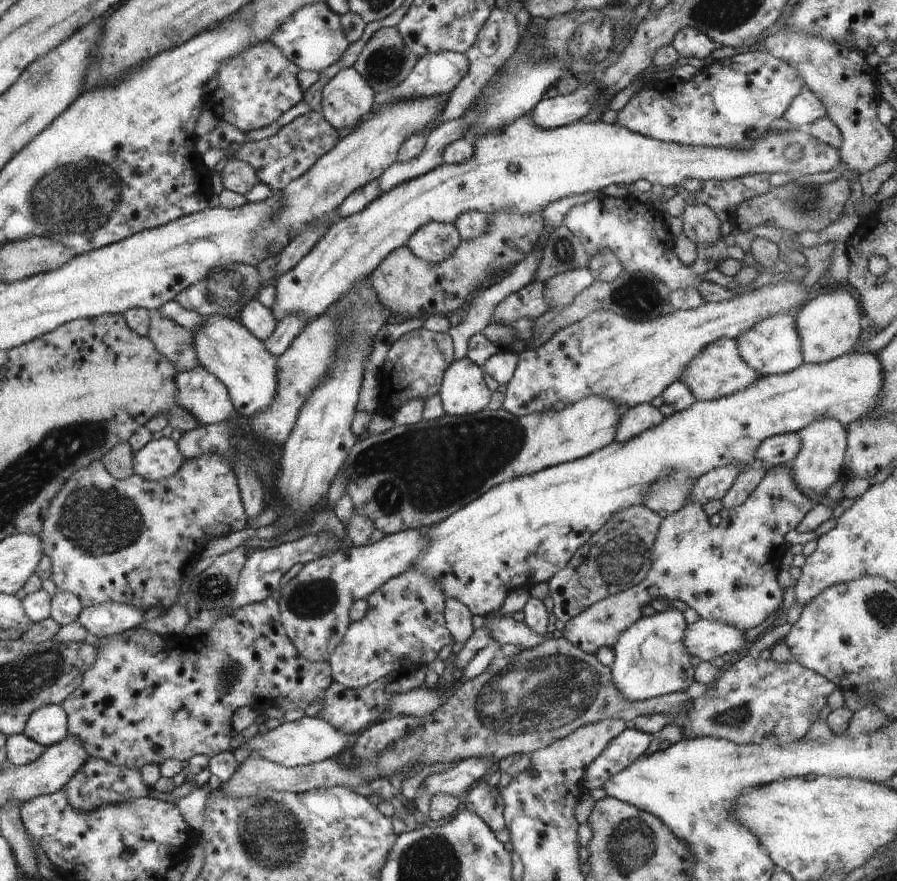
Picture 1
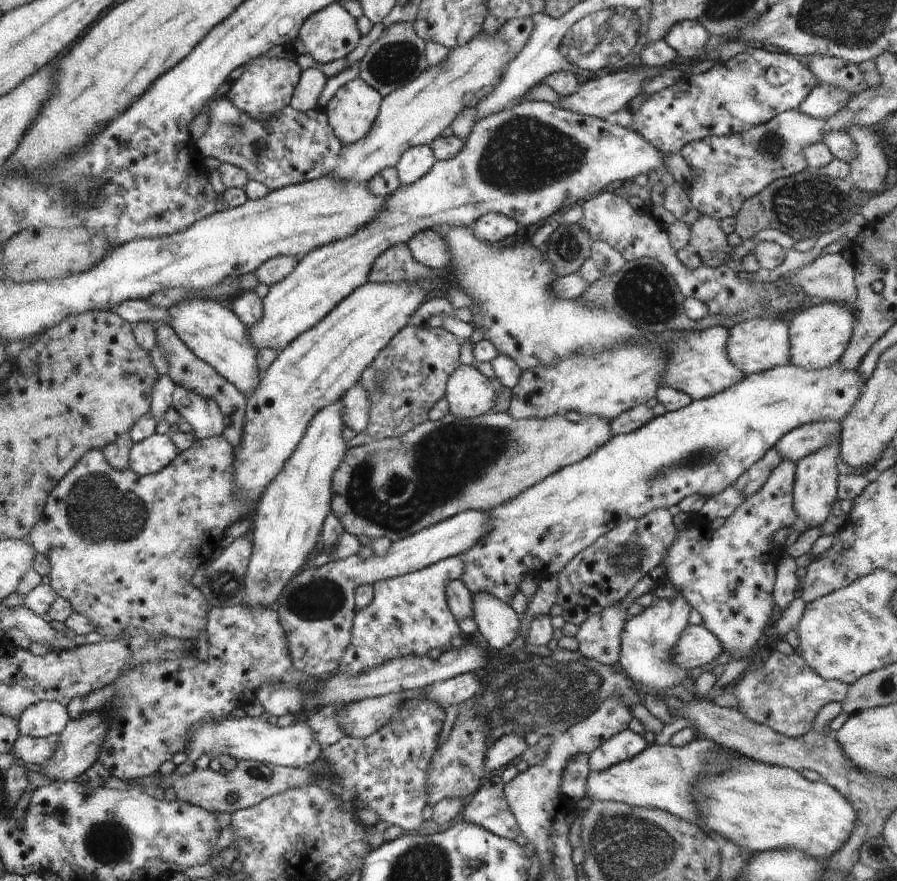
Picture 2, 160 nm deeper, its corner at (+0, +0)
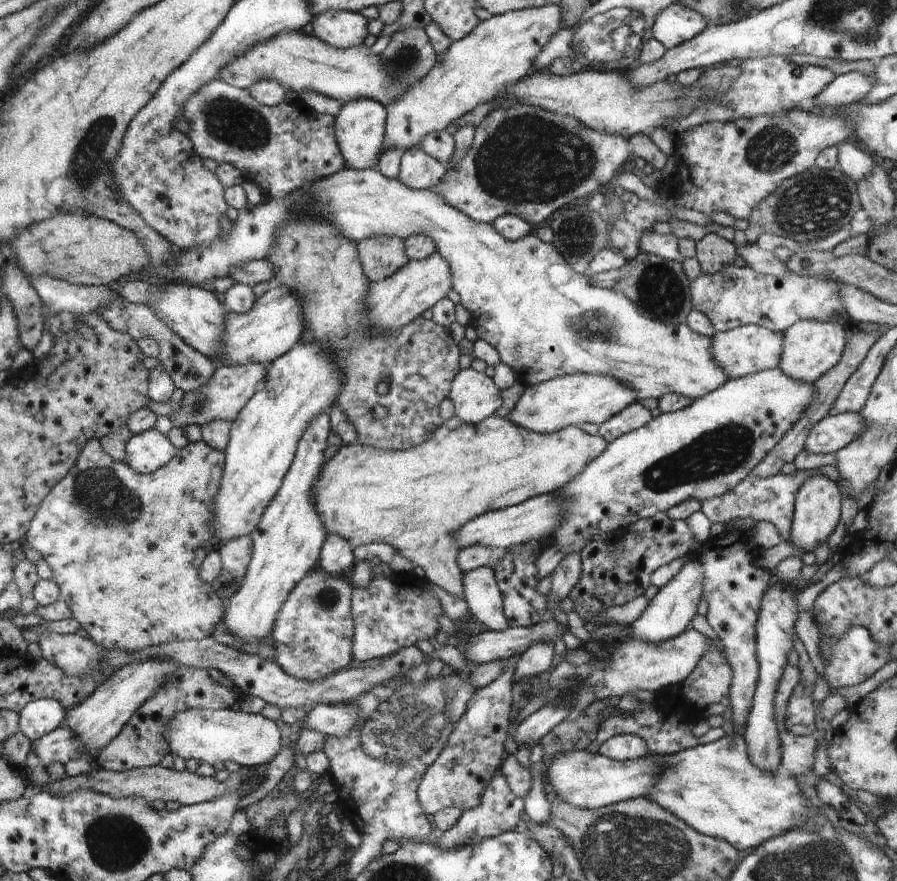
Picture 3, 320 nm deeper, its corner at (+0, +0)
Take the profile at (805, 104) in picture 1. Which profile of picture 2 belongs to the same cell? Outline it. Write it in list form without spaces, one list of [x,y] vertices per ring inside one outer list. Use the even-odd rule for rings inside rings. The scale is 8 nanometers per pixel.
[[[829,84],[816,85],[797,108],[817,119],[827,119],[842,110],[852,98],[844,89]]]

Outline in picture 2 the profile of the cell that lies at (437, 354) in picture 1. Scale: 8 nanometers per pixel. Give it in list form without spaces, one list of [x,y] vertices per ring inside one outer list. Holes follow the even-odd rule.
[[[427,324],[406,325],[399,330],[386,348],[383,348],[362,372],[359,383],[367,392],[369,400],[368,424],[365,433],[369,434],[372,440],[384,438],[398,438],[416,425],[429,420],[429,412],[433,404],[445,396],[448,377],[461,365],[459,356],[461,353],[461,342],[451,332],[442,327],[431,327]],[[384,372],[385,381],[376,382],[376,373]]]

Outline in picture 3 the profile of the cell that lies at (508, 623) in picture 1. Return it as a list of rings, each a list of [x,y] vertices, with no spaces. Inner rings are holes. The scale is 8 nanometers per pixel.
[[[478,567],[463,574],[463,599],[470,614],[491,631],[508,627],[503,613],[503,598],[490,567]]]

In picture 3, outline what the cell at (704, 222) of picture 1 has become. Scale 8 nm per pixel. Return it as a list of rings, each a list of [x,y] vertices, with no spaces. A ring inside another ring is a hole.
[[[708,233],[696,242],[696,258],[703,273],[720,272],[726,265],[732,265],[737,255],[737,248],[732,241],[716,233]]]

